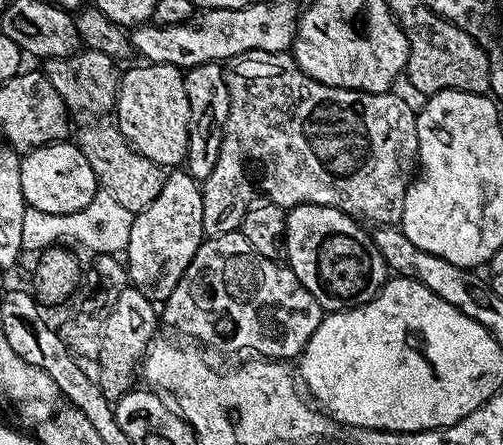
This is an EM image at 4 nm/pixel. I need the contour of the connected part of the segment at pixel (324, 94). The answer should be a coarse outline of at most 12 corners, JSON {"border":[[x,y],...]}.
{"border":[[288,52],[228,62],[209,237],[264,199],[393,227],[417,113]]}

